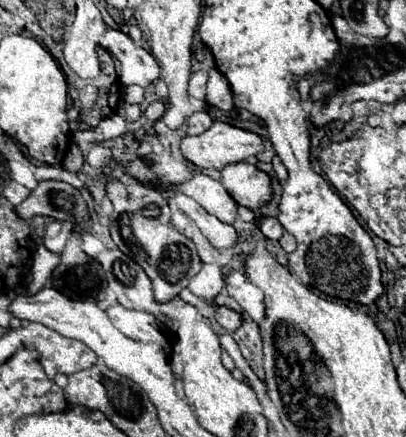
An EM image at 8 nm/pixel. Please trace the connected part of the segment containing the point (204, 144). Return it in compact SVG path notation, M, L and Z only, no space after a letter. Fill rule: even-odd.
M215 121L211 123L211 127L201 133L201 135L195 135L195 137L189 137L185 135L179 143L179 151L181 155L195 167L199 169L223 169L227 163L231 161L243 161L243 159L249 159L253 157L255 153L259 153L263 149L261 145L261 139L255 135L255 133L249 133L249 131L243 131L243 129L237 129L237 127L231 127L227 123L221 123L221 121Z

